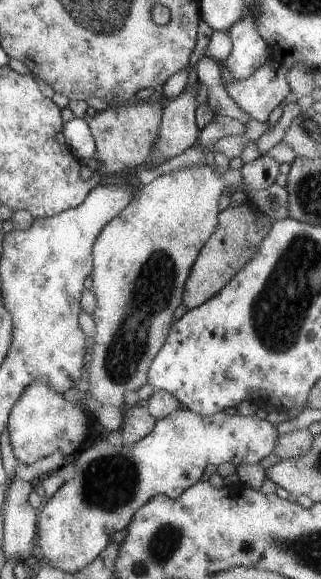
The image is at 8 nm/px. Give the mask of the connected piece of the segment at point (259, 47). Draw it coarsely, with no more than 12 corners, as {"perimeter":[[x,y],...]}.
{"perimeter":[[249,16],[226,32],[232,48],[222,63],[231,81],[244,80],[270,59]]}

